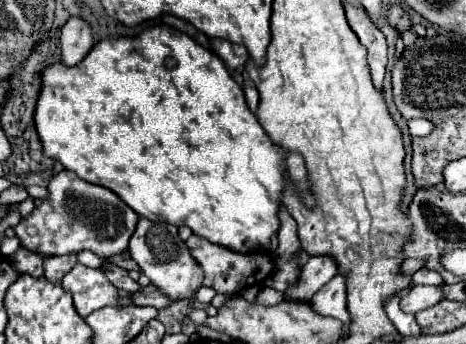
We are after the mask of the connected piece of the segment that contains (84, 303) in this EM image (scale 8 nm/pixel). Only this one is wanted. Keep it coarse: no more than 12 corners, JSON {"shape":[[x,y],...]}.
{"shape":[[76,264],[62,280],[76,312],[114,306],[102,270]]}

